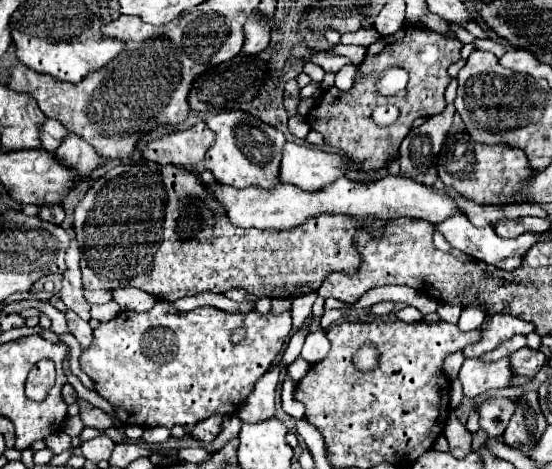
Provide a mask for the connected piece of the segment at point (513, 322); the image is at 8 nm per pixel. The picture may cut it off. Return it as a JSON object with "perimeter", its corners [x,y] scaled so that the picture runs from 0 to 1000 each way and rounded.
{"perimeter":[[[902,667],[902,672],[884,672],[880,689],[870,697],[870,706],[873,706],[870,727],[859,736],[848,736],[841,744],[844,761],[870,761],[873,753],[899,744],[906,731],[920,727],[928,714],[953,714],[953,710],[967,706],[967,693],[942,684],[938,676]]]}

